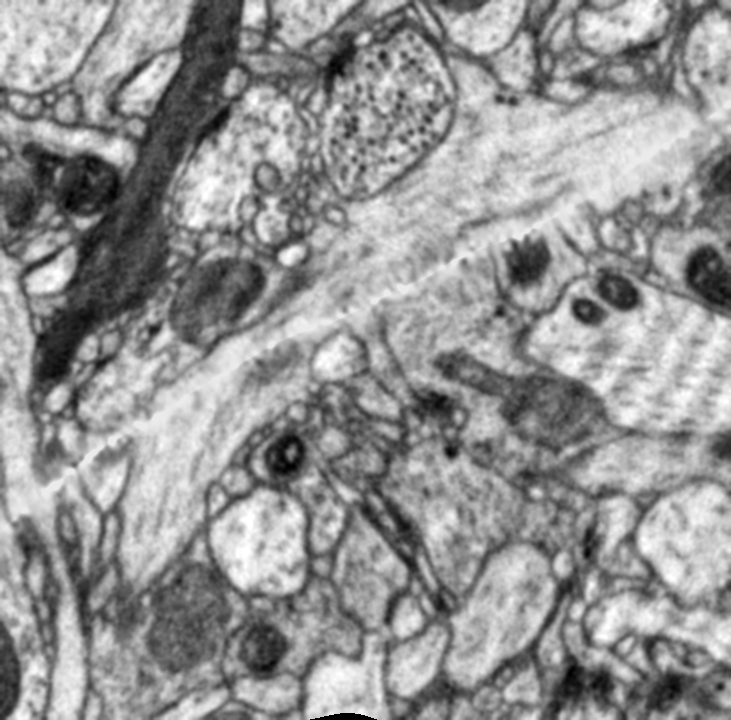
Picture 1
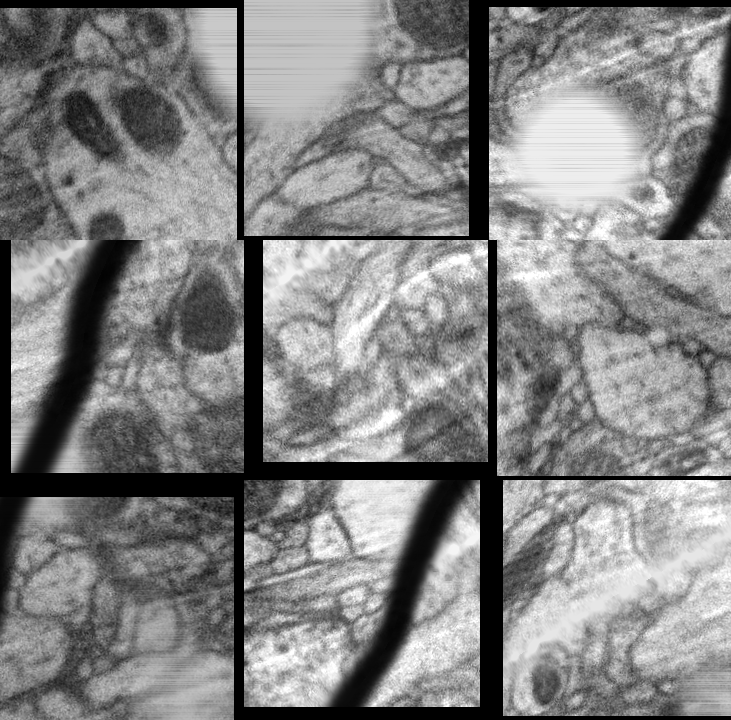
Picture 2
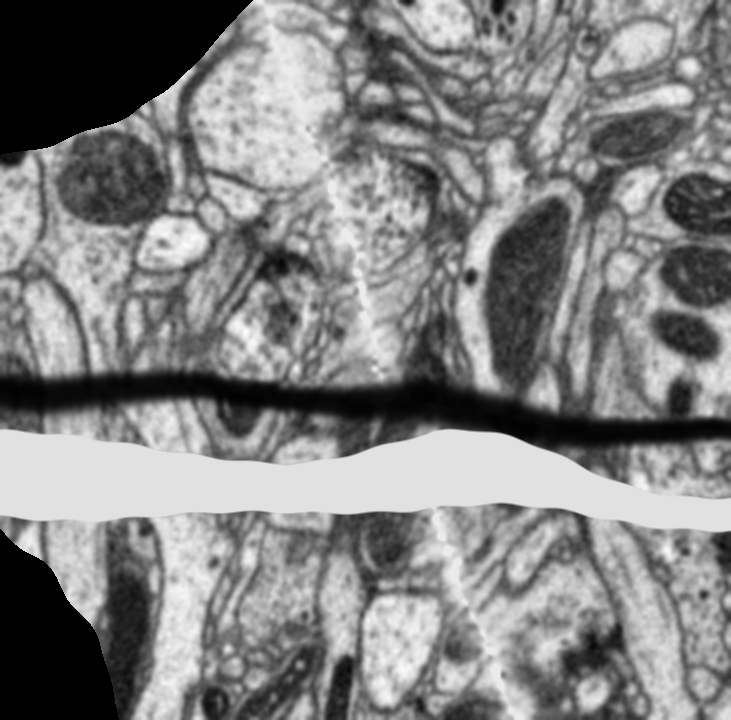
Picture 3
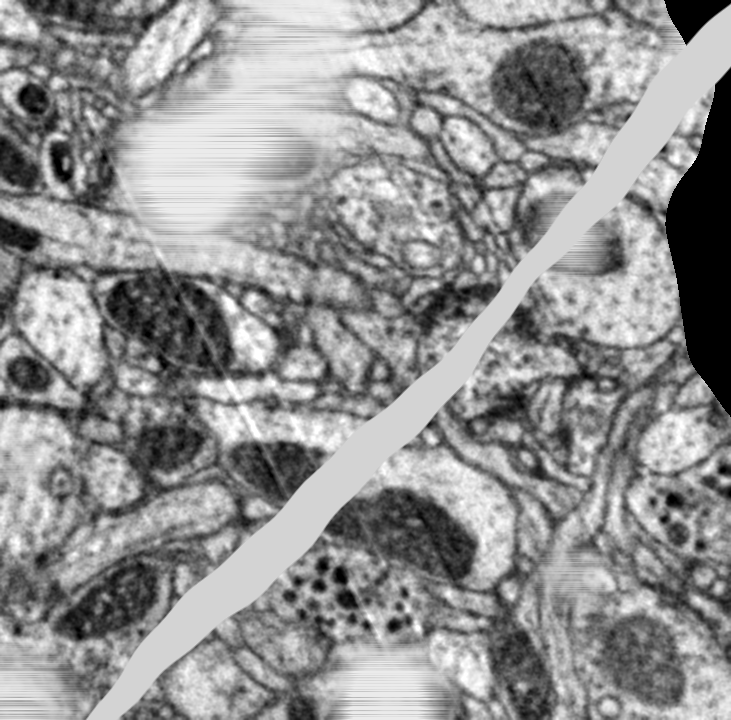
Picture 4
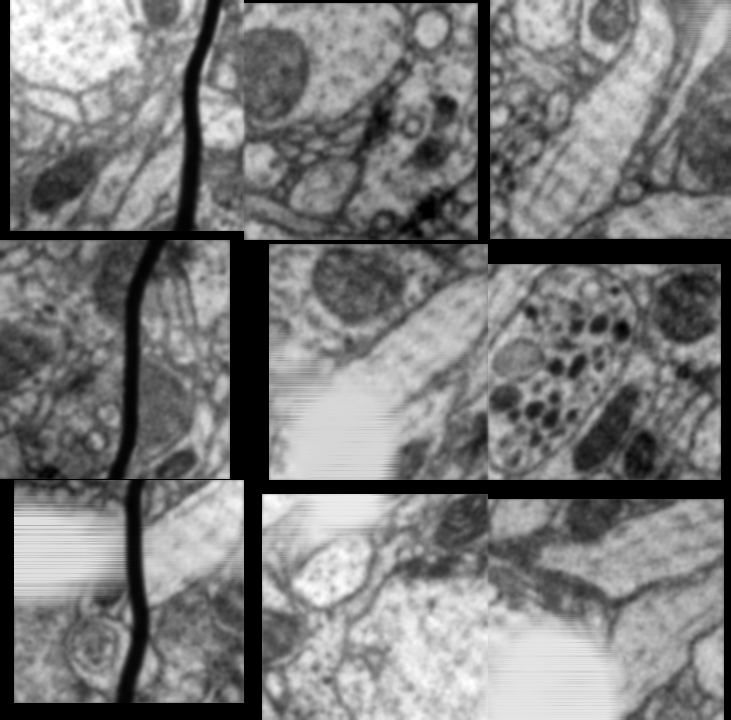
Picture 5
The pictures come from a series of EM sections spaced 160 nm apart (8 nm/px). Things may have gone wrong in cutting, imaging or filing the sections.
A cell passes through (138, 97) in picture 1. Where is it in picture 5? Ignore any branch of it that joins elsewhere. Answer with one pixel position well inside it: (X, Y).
(220, 123)

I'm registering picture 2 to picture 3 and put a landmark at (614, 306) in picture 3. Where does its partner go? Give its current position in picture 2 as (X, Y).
(88, 113)

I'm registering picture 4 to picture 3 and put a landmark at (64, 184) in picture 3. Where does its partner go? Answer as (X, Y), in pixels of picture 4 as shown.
(537, 47)

